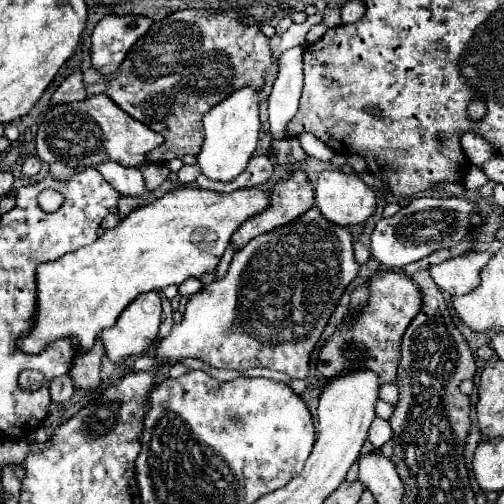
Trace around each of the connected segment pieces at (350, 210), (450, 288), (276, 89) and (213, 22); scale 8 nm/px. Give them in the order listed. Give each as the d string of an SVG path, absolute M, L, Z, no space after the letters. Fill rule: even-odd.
M324 170L316 180L316 206L326 220L350 226L374 214L376 196L356 174Z
M466 252L430 268L432 280L442 292L452 296L468 294L480 286L480 272L488 264L492 254L488 252Z
M288 48L280 58L280 72L268 96L270 132L274 140L292 138L288 132L290 118L298 112L298 100L303 89L304 48Z
M178 10L154 22L152 28L128 50L122 66L112 76L104 76L98 70L88 68L84 72L84 88L88 96L106 94L132 118L140 120L150 130L162 134L164 144L154 148L154 152L148 152L146 162L166 164L172 158L184 158L186 154L196 156L204 140L202 116L212 106L220 104L224 98L228 98L232 92L244 86L258 88L260 92L264 88L262 72L270 64L272 64L270 40L260 32L258 26L244 26L242 22L226 16L224 12L214 12L210 16L196 16L194 10Z

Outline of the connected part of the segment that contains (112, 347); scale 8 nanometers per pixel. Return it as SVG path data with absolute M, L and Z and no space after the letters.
M146 292L144 296L138 296L132 304L128 304L128 308L122 310L122 314L118 316L116 324L104 332L100 332L100 340L102 346L106 350L106 356L110 362L122 362L130 356L142 356L146 354L152 346L154 340L158 336L158 328L160 328L160 296L158 292Z

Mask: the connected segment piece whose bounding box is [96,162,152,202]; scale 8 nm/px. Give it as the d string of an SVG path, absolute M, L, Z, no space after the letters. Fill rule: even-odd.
M102 162L96 168L104 176L104 180L112 188L116 188L116 192L120 192L122 196L134 196L134 198L140 198L142 202L152 200L152 192L146 188L140 168L124 168L114 162Z

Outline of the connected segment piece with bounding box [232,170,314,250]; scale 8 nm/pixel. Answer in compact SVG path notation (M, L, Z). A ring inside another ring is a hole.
M304 170L292 172L288 180L278 180L270 190L270 206L264 212L248 218L232 234L232 242L236 250L242 248L254 236L292 222L312 204L314 204L314 190Z

